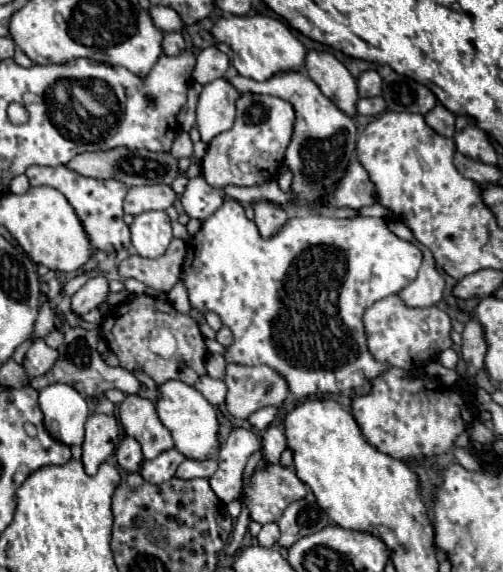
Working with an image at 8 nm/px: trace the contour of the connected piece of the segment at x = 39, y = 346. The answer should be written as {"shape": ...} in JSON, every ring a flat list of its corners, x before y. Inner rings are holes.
{"shape":[[37,340,31,344,31,348,27,350,25,354,25,360,23,360,23,368,25,368,25,374,29,378,33,376,41,376,45,374,57,360,57,350,49,348,43,340]]}

